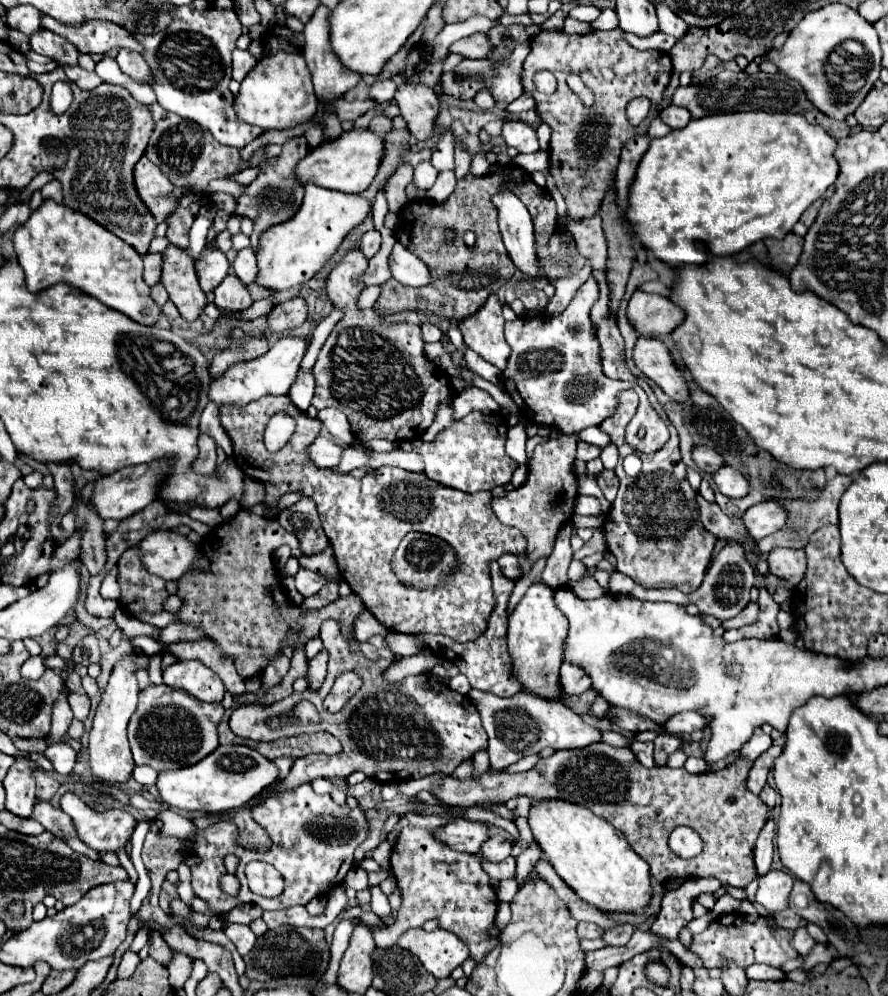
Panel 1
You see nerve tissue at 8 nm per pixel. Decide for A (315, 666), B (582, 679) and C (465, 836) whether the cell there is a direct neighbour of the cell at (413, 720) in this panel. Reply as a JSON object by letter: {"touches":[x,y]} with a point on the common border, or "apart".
{"A":{"touches":[328,654]},"B":"apart","C":"apart"}

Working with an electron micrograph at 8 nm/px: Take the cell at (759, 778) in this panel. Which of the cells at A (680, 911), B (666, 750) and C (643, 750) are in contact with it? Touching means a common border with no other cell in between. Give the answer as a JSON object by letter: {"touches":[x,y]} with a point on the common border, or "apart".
{"A":"apart","B":"apart","C":"apart"}

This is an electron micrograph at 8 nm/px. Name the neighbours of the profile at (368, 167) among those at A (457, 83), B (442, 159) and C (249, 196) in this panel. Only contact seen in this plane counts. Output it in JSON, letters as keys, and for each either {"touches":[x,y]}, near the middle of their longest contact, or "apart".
{"A":"apart","B":"apart","C":{"touches":[295,167]}}

